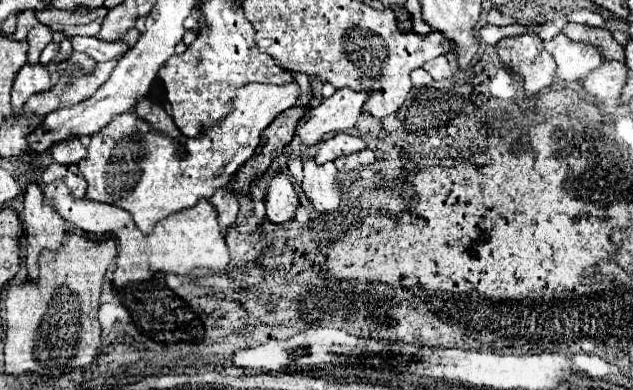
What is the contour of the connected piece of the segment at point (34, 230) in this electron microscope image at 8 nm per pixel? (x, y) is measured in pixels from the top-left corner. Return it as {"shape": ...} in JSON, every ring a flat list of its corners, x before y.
{"shape":[[27,185,23,199,23,231,25,231,25,263,29,269,29,279,39,279,37,259,41,251,55,251,63,245,67,225,57,215,57,211,45,205,45,197,37,185]]}

